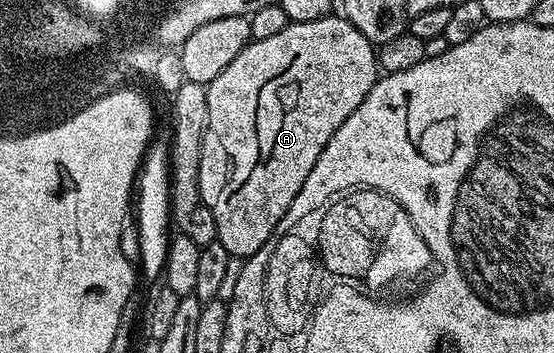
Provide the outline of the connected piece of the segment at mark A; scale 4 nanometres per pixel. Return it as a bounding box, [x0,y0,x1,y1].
[206,16,379,260]

